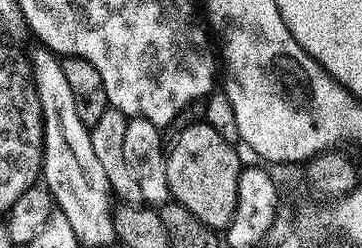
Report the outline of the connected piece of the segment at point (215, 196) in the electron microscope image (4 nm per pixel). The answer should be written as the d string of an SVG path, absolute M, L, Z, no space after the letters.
M196 123L177 133L175 142L170 142L167 154L167 174L172 198L184 205L201 223L216 231L226 230L237 207L237 179L241 162L236 146L221 139L213 127Z

